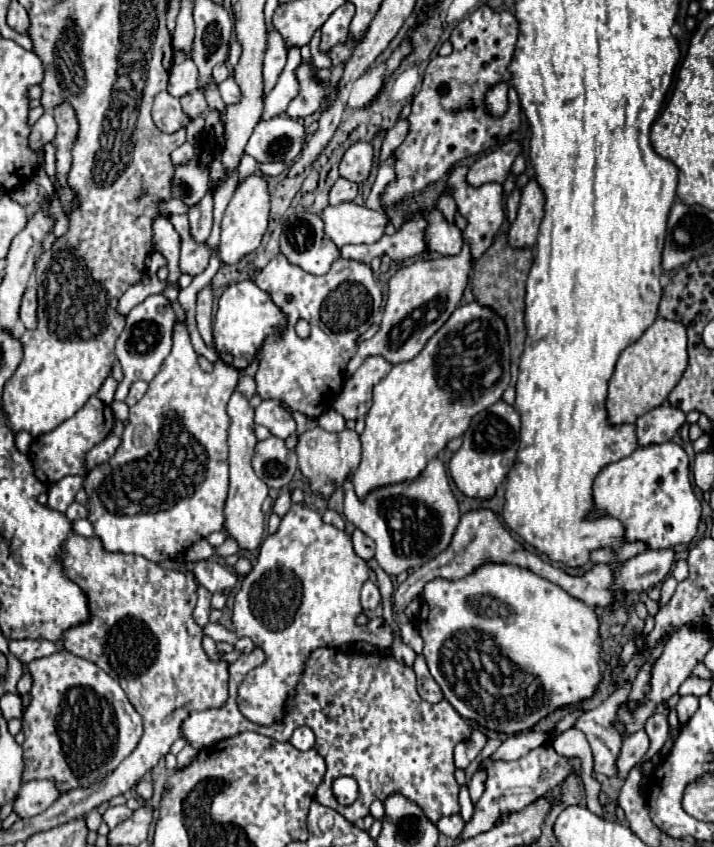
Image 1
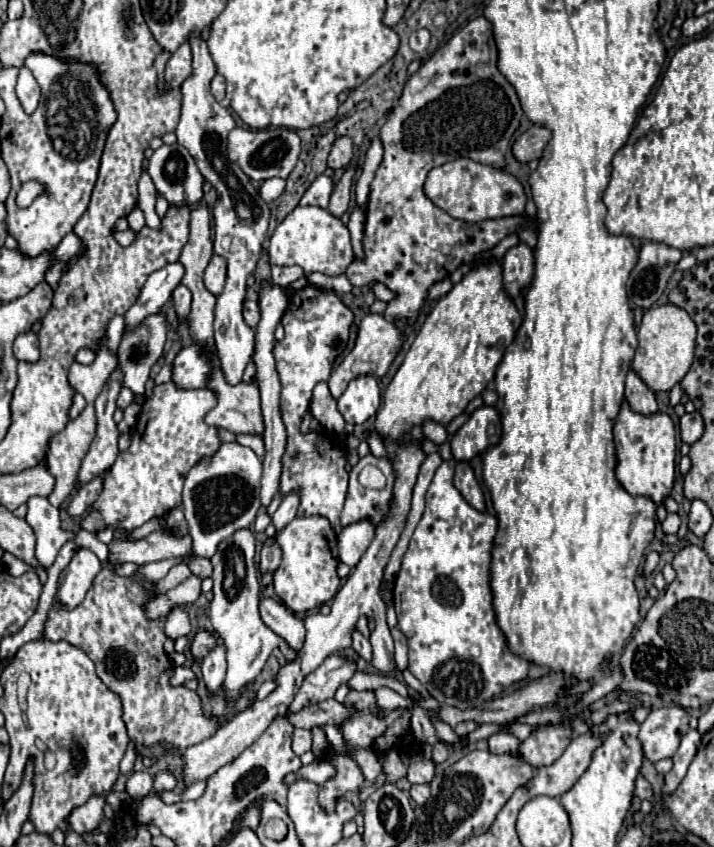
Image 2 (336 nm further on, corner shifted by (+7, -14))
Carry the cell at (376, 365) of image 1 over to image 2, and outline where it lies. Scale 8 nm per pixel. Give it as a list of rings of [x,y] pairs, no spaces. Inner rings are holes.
[[[360,375],[338,399],[338,411],[346,423],[360,425],[370,419],[380,407],[380,387],[376,377]]]

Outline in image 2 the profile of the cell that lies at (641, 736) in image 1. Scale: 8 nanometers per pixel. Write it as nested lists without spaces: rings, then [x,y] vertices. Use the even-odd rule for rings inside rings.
[[[680,705],[652,709],[646,721],[640,725],[638,733],[644,757],[650,763],[672,757],[678,749],[682,735],[686,735],[686,731],[690,729],[696,729],[696,725],[698,719]]]

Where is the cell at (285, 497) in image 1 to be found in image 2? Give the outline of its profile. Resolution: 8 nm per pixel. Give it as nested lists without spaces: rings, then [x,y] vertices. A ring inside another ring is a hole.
[[[266,539],[264,545],[262,545],[262,551],[260,551],[260,571],[266,573],[274,573],[276,567],[280,565],[280,559],[282,559],[282,551],[280,551],[280,545],[274,543],[274,539]]]

